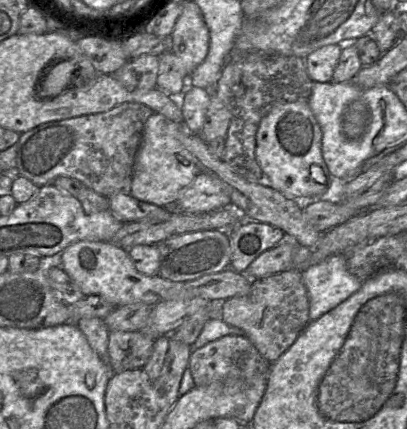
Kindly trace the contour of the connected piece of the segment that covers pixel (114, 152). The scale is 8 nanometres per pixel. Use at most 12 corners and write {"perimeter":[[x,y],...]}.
{"perimeter":[[123,103],[21,133],[16,173],[130,195],[153,113]]}

